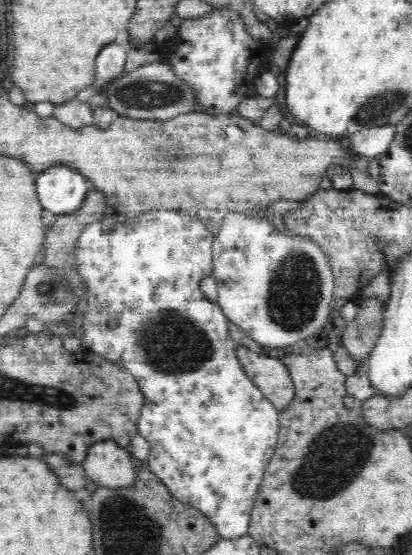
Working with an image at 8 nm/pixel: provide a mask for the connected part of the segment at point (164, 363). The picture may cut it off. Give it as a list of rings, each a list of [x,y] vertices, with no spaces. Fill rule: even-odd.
[[[174,209],[148,210],[146,213],[130,218],[130,221],[118,221],[108,233],[102,229],[101,222],[87,225],[83,229],[77,245],[76,270],[78,270],[78,277],[82,278],[83,284],[86,285],[83,300],[89,306],[86,307],[82,325],[76,334],[81,339],[82,348],[91,349],[92,353],[111,358],[112,362],[116,362],[117,365],[124,367],[124,370],[132,374],[140,385],[145,405],[141,410],[137,429],[138,434],[151,445],[149,458],[146,460],[148,468],[157,474],[176,499],[203,511],[213,522],[221,538],[232,539],[248,534],[259,485],[278,443],[280,414],[276,407],[264,398],[260,389],[256,388],[240,364],[240,360],[237,358],[237,343],[230,337],[228,319],[223,314],[222,308],[200,293],[199,283],[205,275],[211,275],[213,270],[212,243],[214,237],[215,235],[210,233],[198,219],[188,217],[188,215],[180,215]]]

